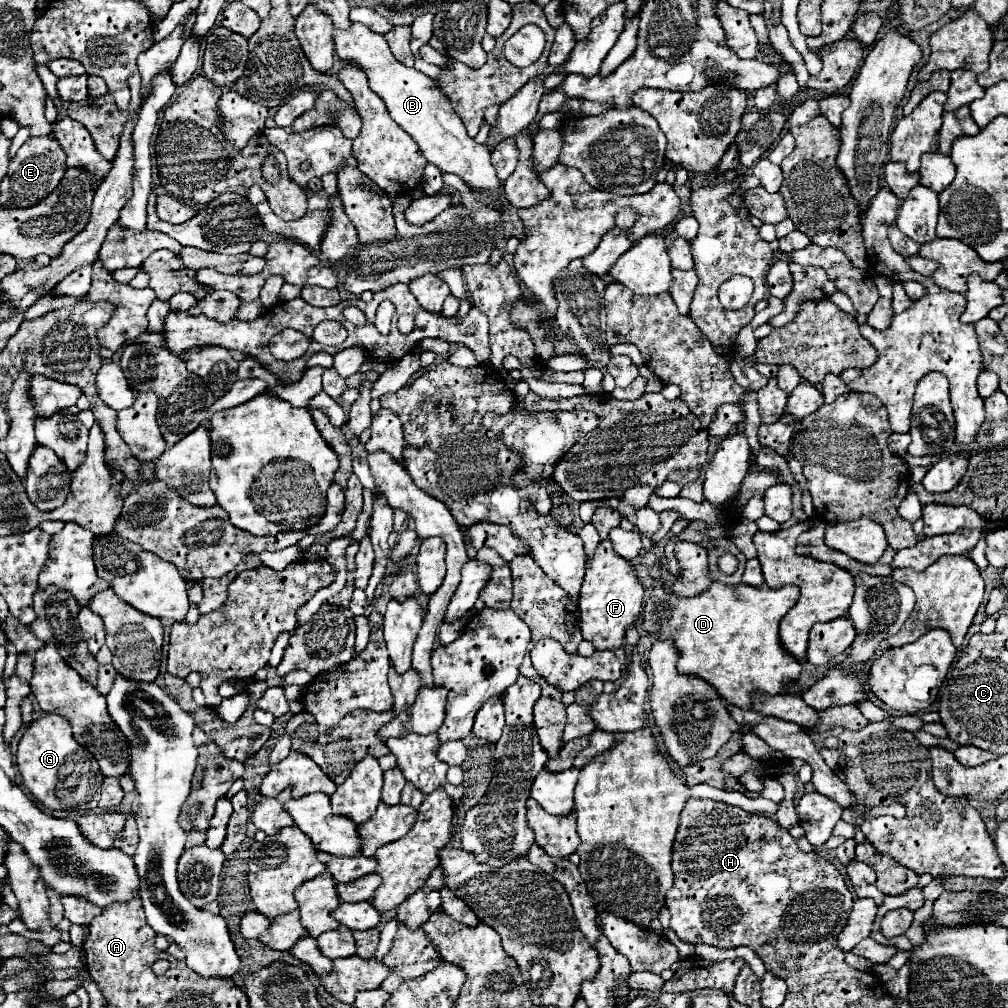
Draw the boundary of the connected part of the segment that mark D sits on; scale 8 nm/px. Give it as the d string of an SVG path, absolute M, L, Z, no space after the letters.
M660 581L653 584L652 589L646 593L644 601L644 629L650 633L652 639L656 637L672 637L676 641L676 647L680 649L680 659L678 659L678 671L680 673L690 673L706 679L716 687L720 697L724 697L728 703L740 707L740 709L752 709L752 695L778 695L784 691L784 685L788 681L796 681L802 673L802 663L784 649L780 643L778 635L778 625L784 613L788 613L796 601L798 601L798 587L796 585L786 585L782 589L770 589L770 587L760 587L754 589L750 585L722 585L714 583L708 593L698 595L698 597L678 597L678 595L668 595L664 593Z

